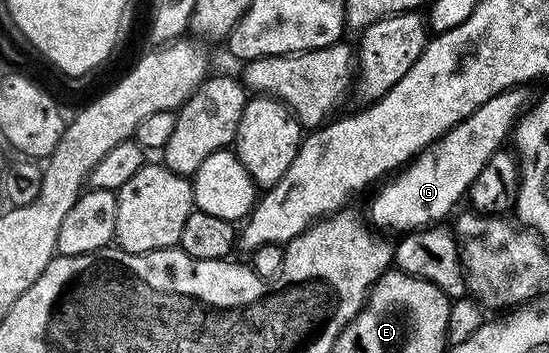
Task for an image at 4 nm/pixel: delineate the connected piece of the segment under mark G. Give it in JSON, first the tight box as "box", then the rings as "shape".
{"box":[367,87,530,233],"shape":[[[511,87],[498,93],[498,97],[490,97],[486,105],[474,109],[470,117],[451,127],[441,139],[425,147],[403,170],[393,174],[368,207],[367,218],[371,226],[376,229],[389,227],[392,231],[407,233],[439,224],[448,214],[451,216],[457,210],[456,202],[460,198],[463,200],[472,188],[474,177],[482,173],[482,165],[486,165],[493,153],[505,146],[504,138],[513,134],[520,116],[528,110],[530,98],[526,92],[524,87]]]}

